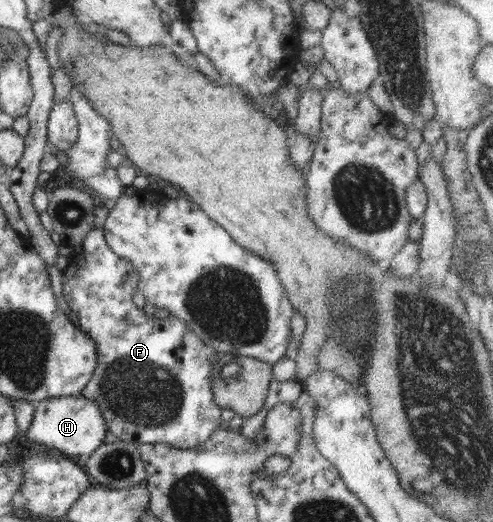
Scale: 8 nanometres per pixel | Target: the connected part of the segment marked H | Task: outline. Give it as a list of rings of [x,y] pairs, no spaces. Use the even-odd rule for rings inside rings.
[[[80,395],[51,397],[36,403],[34,420],[26,436],[29,442],[57,449],[67,458],[84,460],[105,444],[108,426],[95,402]]]

